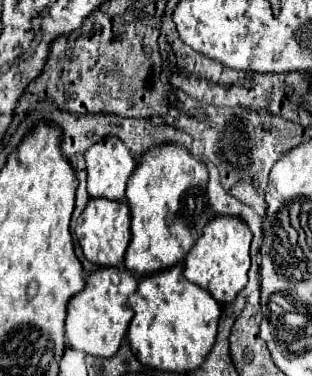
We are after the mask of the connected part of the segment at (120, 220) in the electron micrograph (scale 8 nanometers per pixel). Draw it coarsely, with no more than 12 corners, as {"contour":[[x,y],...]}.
{"contour":[[90,199],[76,223],[84,255],[120,267],[130,243],[126,201]]}

